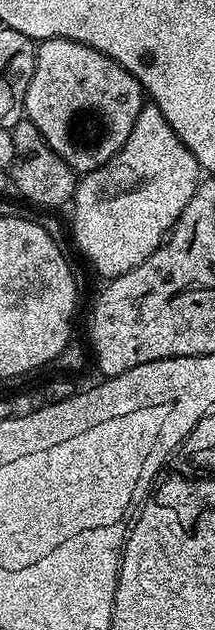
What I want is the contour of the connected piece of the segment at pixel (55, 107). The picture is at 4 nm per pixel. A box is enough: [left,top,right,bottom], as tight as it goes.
[24,40,146,174]

